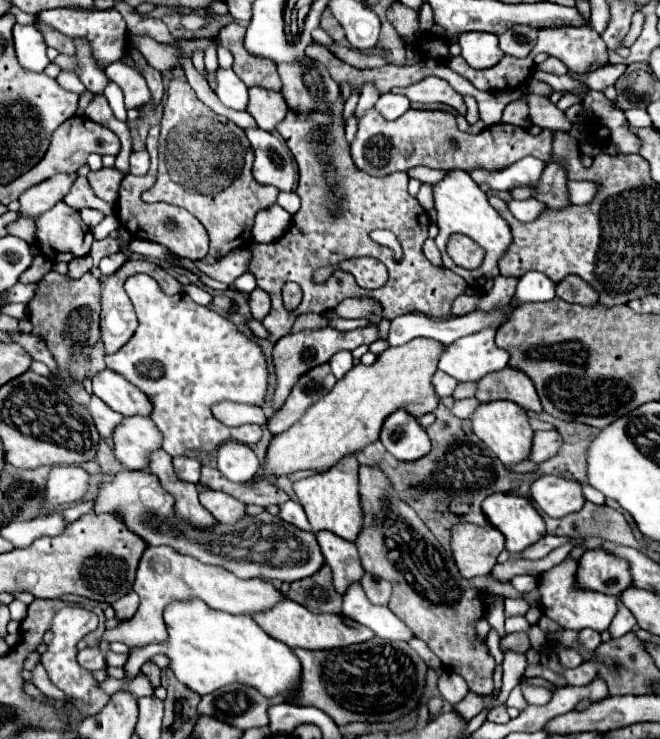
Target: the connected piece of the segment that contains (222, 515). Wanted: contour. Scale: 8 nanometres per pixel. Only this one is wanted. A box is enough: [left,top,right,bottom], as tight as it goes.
[199,487,245,525]

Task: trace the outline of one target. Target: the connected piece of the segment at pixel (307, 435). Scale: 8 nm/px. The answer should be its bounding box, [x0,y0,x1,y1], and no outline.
[253,337,447,479]

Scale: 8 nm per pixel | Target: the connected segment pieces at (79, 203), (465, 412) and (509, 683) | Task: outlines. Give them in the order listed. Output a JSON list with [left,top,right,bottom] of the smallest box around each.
[[63,177,114,216],[453,397,481,417],[487,653,527,707]]

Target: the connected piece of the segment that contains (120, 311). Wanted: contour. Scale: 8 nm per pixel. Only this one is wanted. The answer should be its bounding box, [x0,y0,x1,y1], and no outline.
[101,259,183,353]

